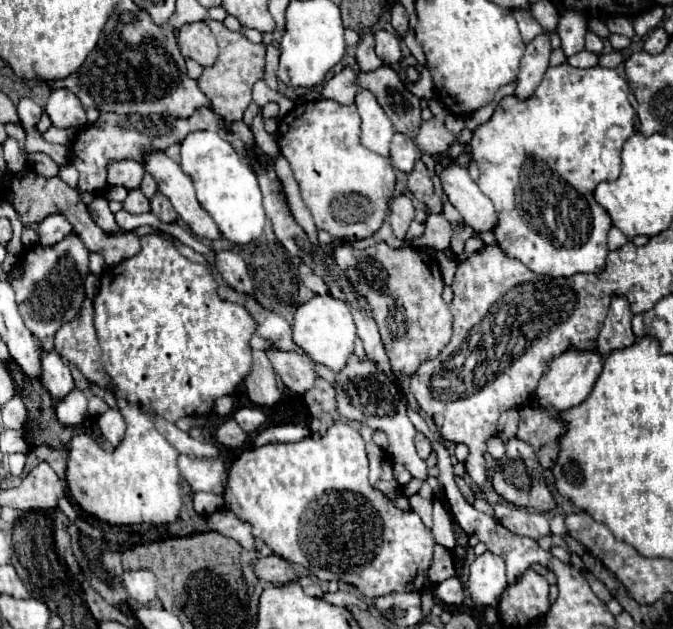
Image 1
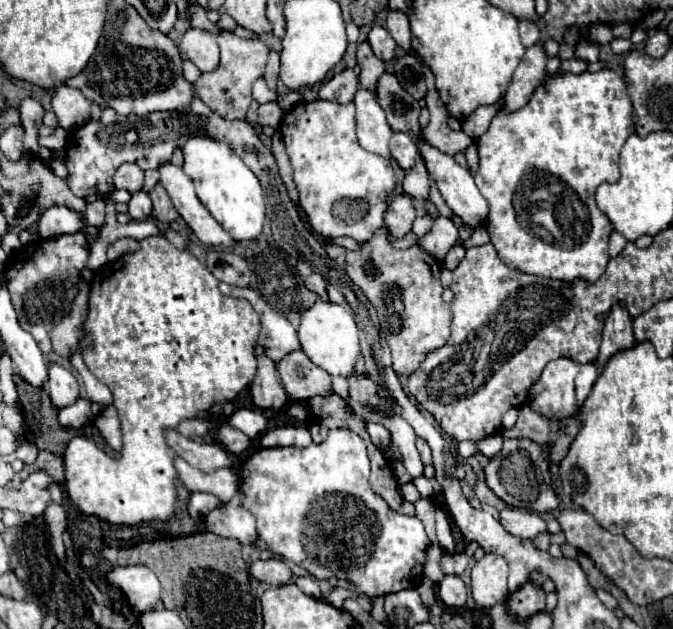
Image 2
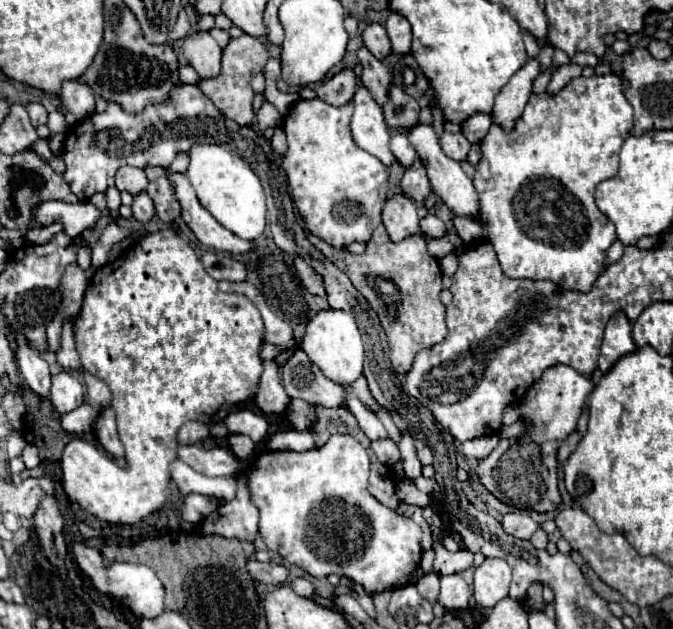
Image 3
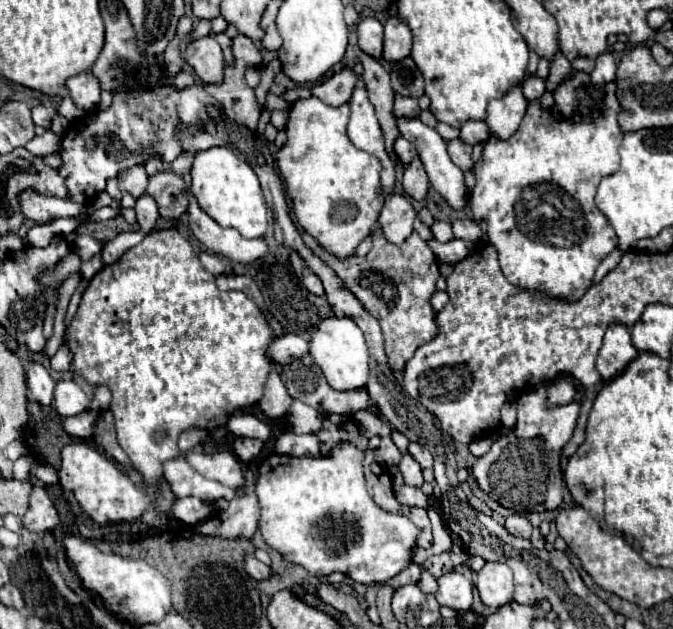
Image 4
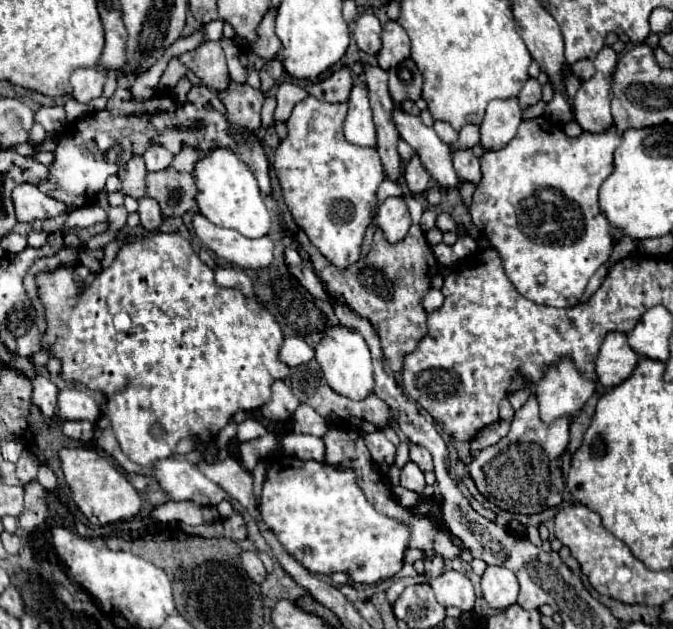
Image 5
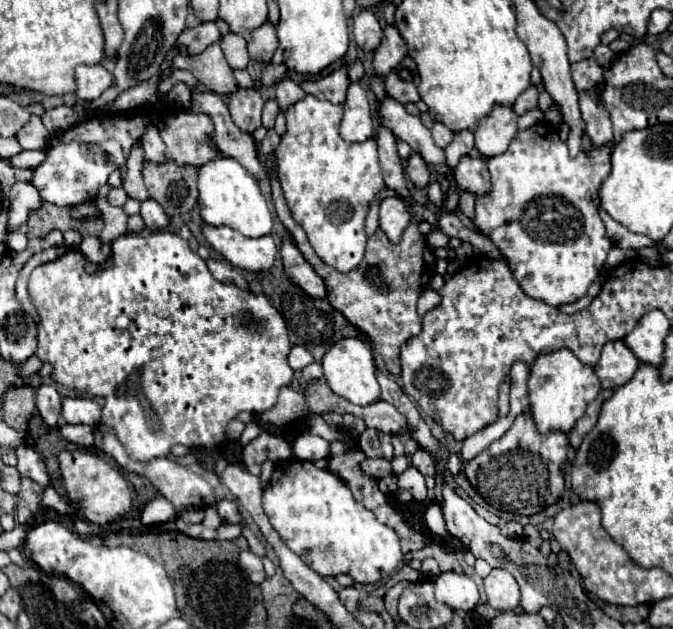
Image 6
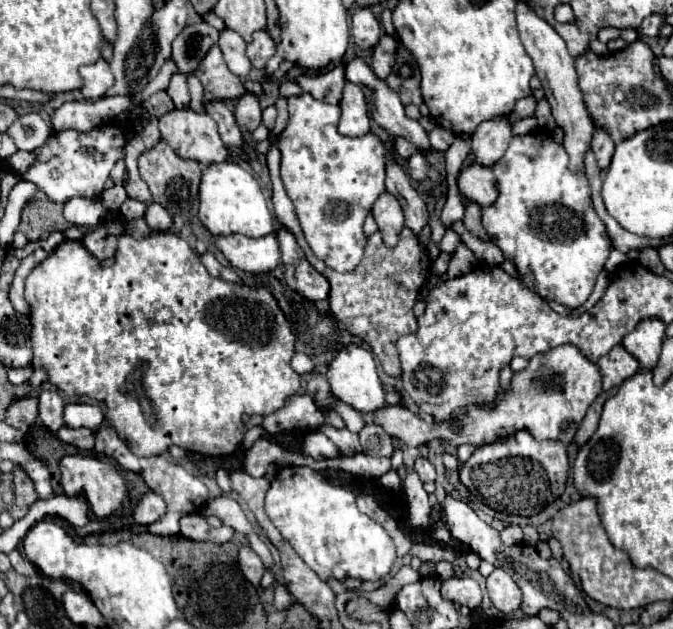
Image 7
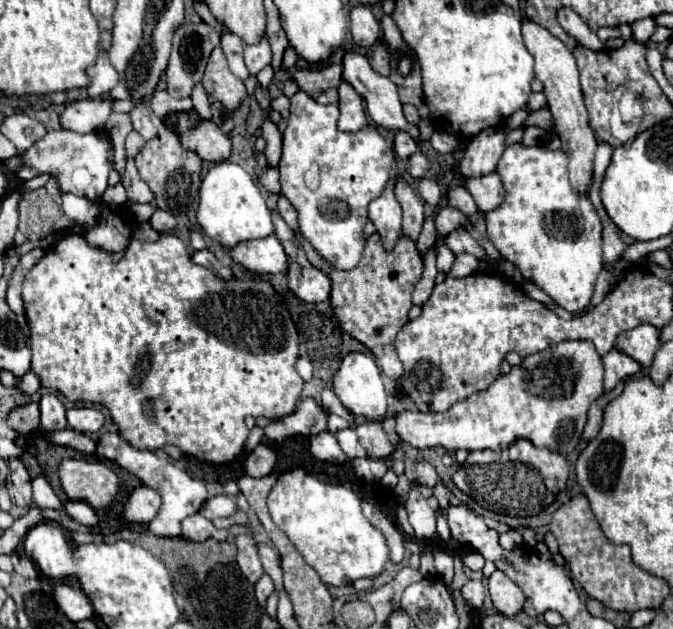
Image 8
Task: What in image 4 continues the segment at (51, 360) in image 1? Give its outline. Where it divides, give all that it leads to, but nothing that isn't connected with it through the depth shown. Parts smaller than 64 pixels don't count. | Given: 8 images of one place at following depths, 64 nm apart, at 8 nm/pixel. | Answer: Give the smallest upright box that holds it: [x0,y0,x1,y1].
[54,379,93,418]

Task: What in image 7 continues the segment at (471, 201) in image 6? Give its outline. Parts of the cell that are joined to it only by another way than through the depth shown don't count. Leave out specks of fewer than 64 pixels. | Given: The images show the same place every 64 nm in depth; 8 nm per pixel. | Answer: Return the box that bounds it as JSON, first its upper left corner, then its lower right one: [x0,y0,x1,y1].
[464,202,490,242]

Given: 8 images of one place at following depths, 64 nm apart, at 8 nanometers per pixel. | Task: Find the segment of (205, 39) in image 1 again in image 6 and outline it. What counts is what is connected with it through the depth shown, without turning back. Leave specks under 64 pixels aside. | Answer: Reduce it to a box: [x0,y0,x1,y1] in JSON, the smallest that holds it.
[160,44,238,96]

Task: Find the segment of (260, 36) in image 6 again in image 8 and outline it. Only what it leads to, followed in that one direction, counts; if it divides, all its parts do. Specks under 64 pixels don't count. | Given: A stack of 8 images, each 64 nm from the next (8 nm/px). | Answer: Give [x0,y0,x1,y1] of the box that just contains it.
[244,38,272,76]

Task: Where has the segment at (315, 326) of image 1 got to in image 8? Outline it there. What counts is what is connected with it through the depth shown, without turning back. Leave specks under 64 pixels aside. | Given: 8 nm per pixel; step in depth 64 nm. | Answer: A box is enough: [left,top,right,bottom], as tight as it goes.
[334,354,388,422]

